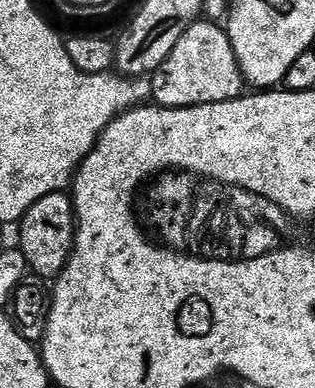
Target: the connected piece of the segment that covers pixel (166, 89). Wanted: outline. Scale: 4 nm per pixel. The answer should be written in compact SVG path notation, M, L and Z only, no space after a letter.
M196 20L181 36L173 52L165 59L161 67L163 83L157 86L157 102L160 106L200 106L202 102L224 102L241 98L245 93L243 69L239 67L237 56L231 47L231 36L222 25Z

